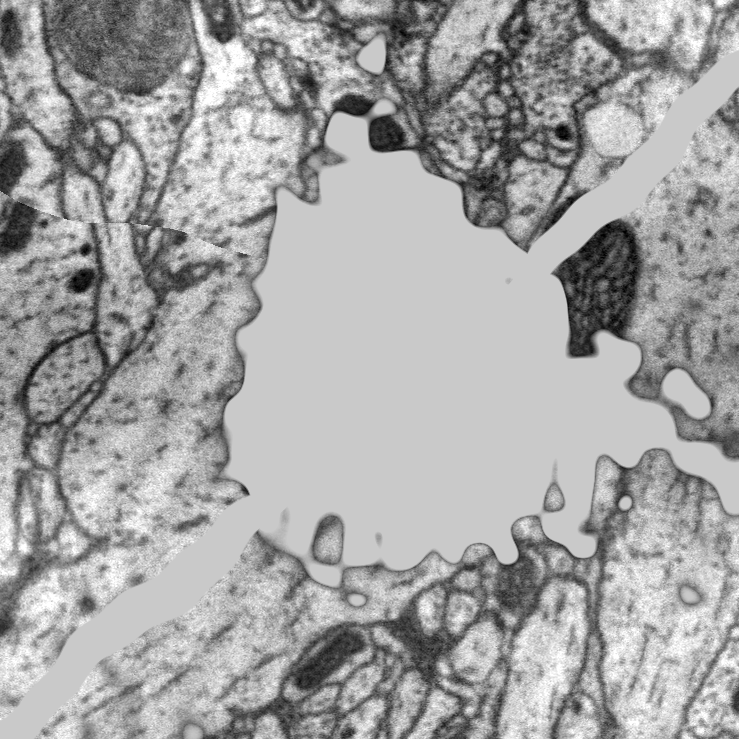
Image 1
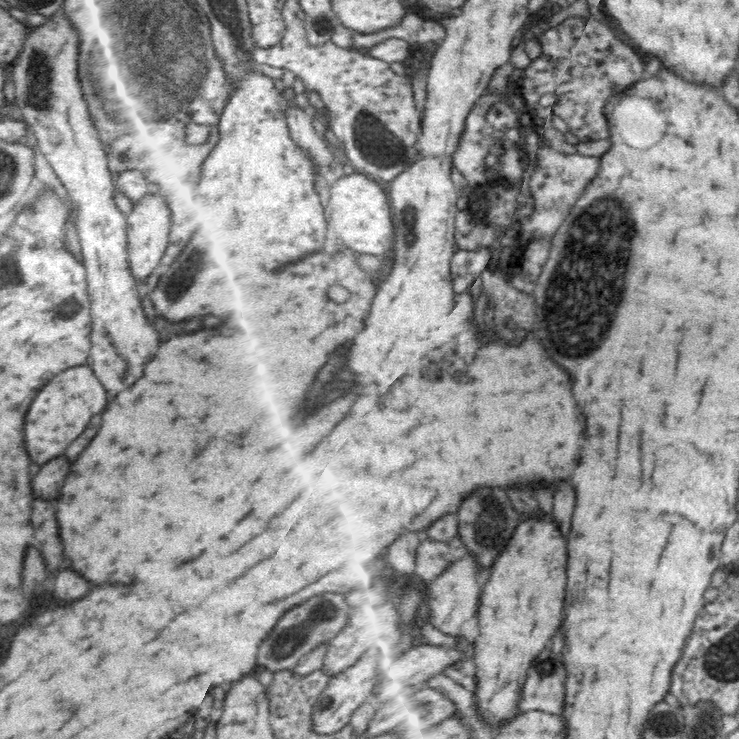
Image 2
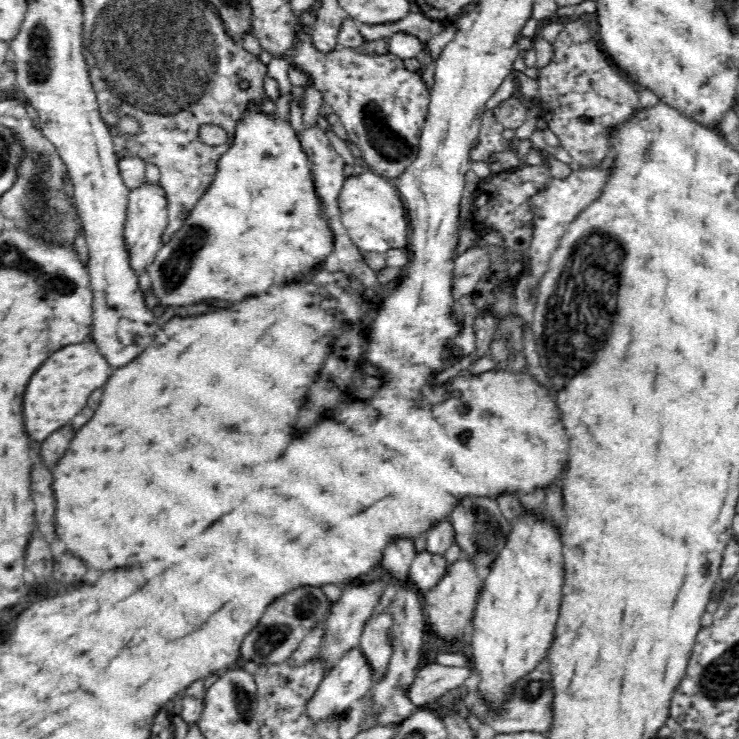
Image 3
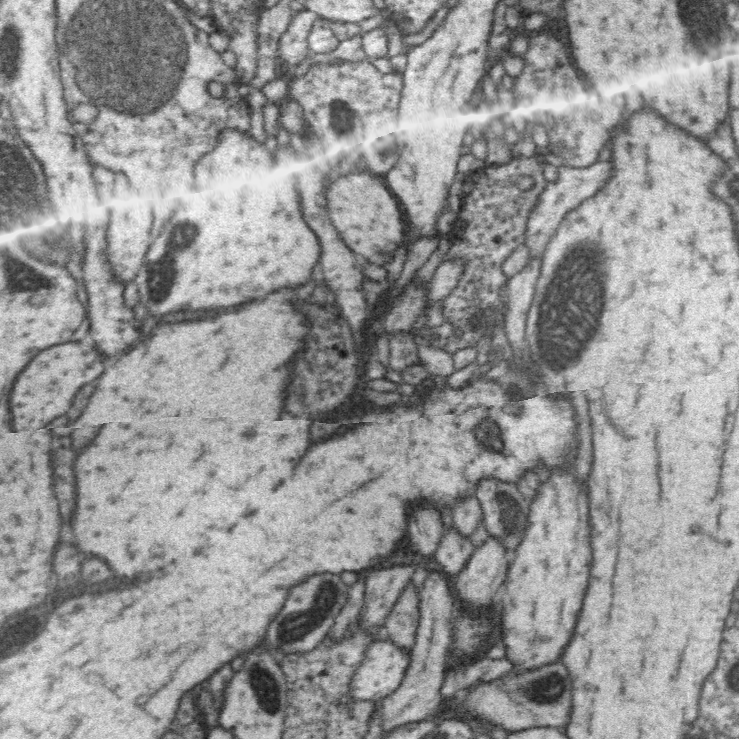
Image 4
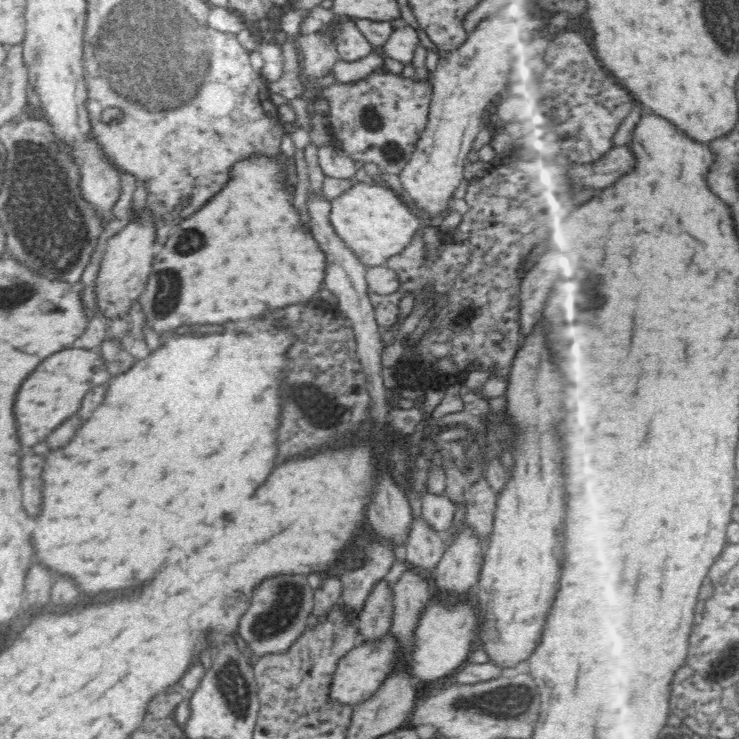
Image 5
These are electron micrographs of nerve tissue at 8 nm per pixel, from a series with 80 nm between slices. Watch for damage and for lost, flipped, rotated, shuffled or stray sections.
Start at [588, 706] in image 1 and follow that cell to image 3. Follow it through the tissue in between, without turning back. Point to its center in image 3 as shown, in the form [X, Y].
[530, 710]

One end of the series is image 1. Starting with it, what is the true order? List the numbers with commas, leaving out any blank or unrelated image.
1, 2, 3, 4, 5

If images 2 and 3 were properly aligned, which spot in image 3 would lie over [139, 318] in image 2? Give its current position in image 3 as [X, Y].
[142, 296]

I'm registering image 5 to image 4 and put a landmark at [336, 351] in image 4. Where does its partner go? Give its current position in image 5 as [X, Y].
[346, 358]

